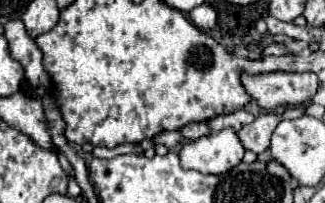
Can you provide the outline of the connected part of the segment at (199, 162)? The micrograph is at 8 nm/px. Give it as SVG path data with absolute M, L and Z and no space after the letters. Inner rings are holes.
M233 129L211 133L197 141L185 143L179 159L183 169L195 169L205 175L221 175L237 167L243 159L243 145Z

